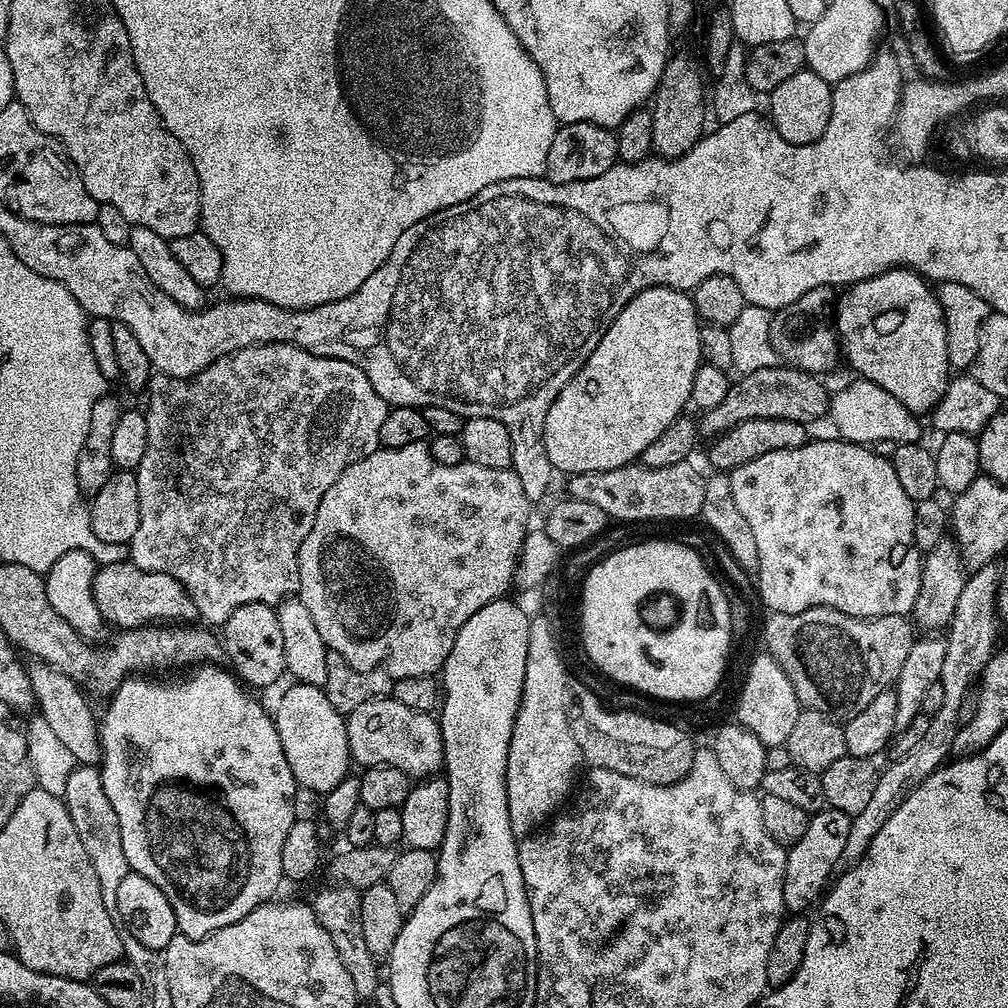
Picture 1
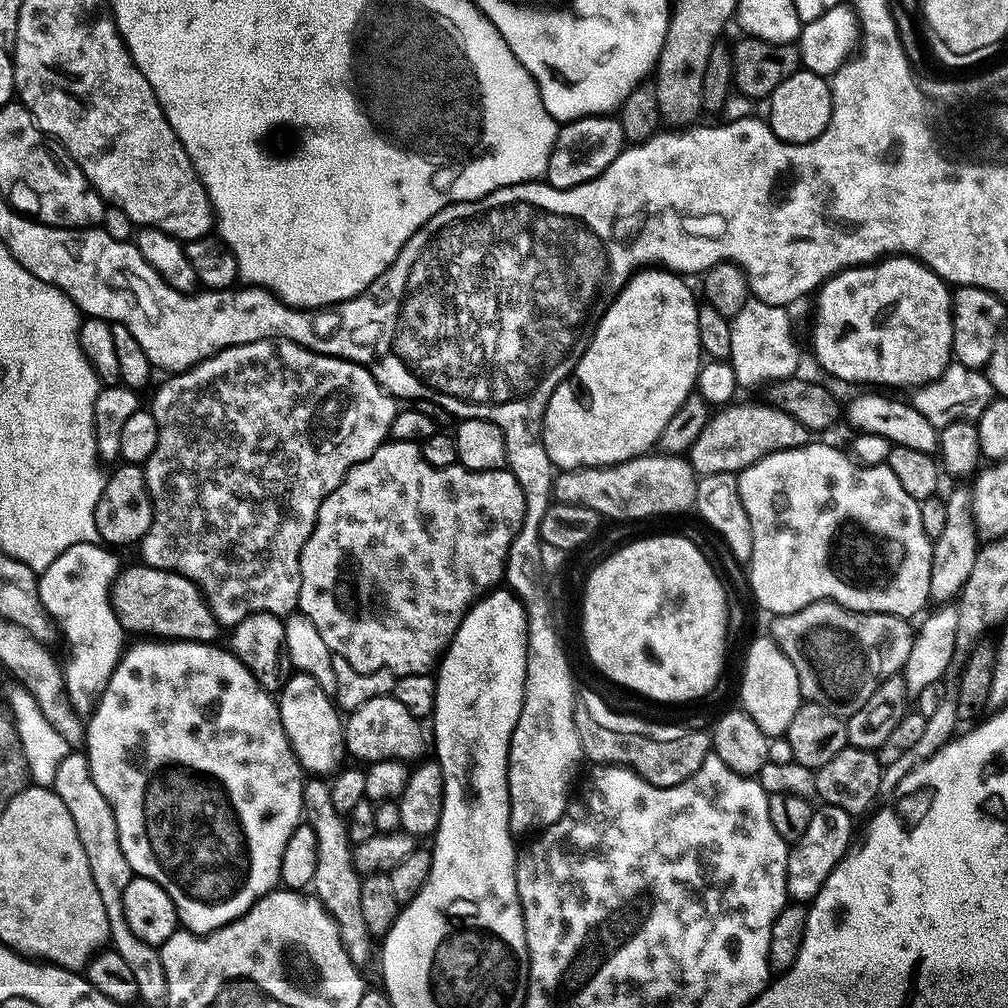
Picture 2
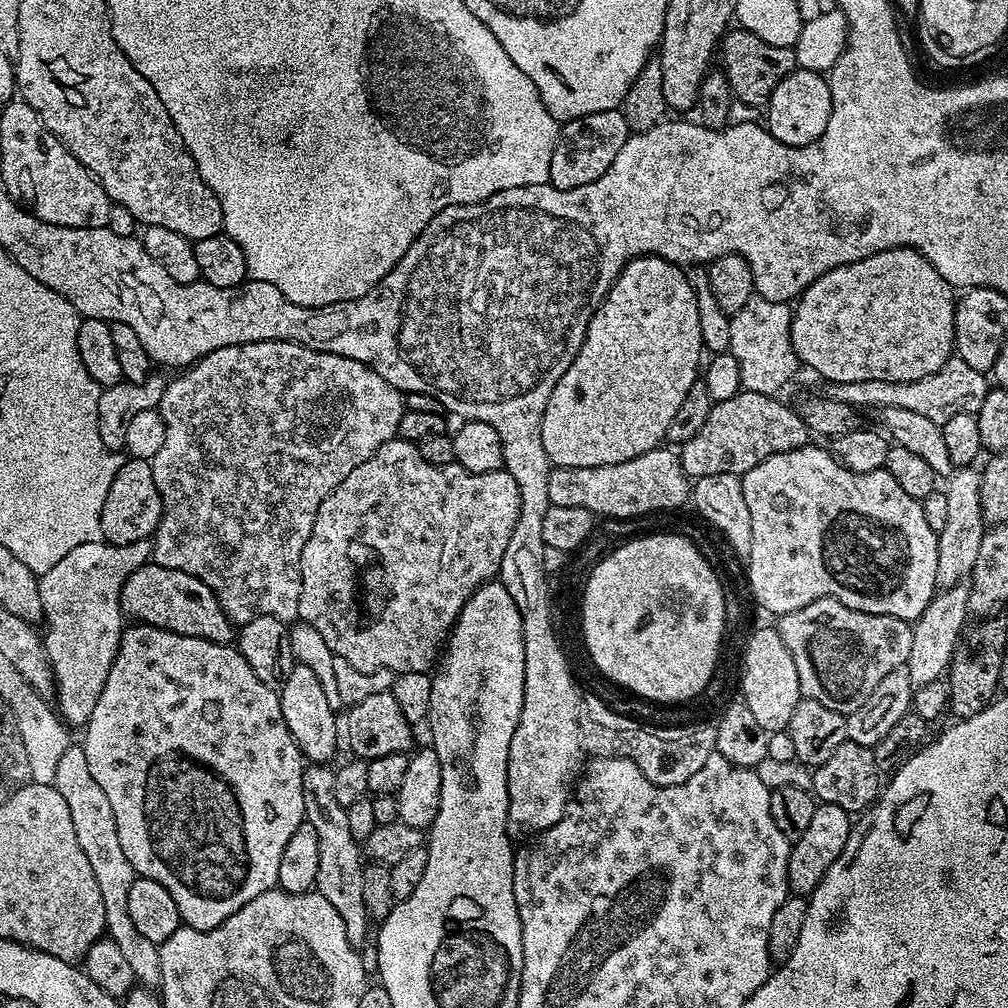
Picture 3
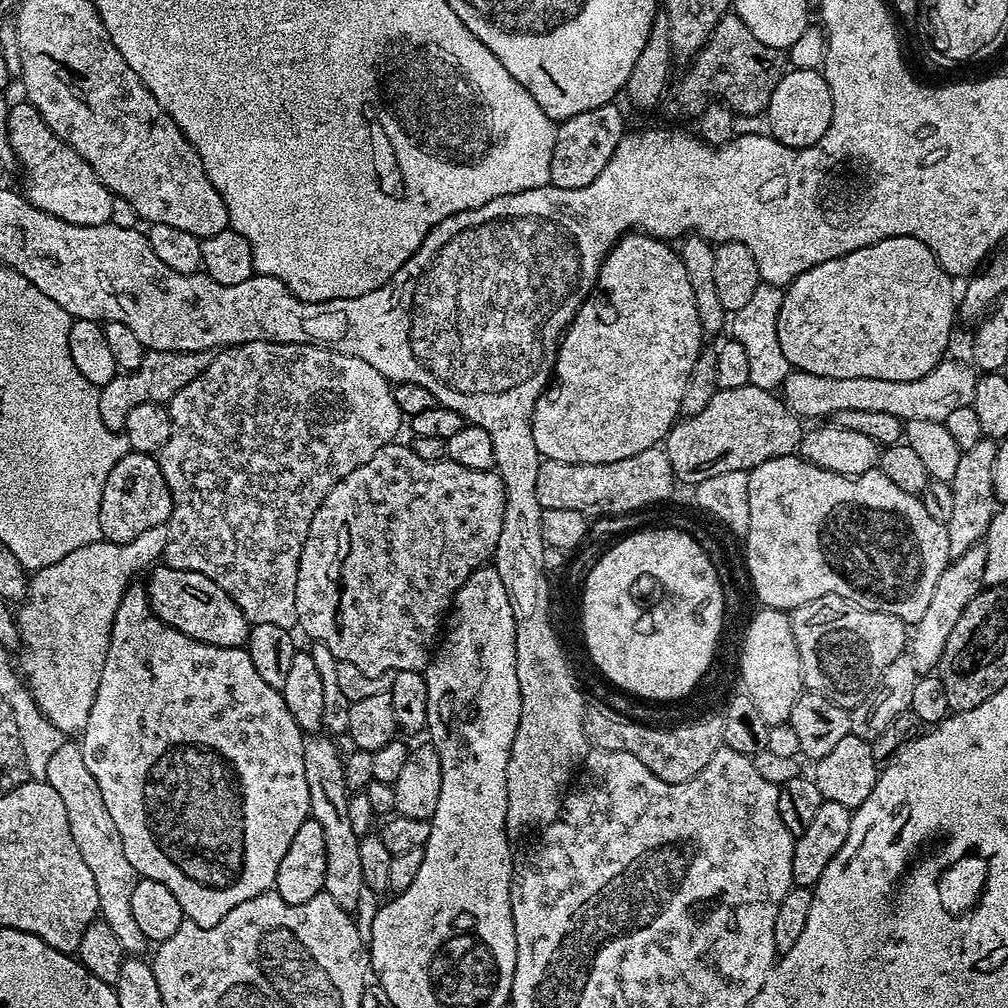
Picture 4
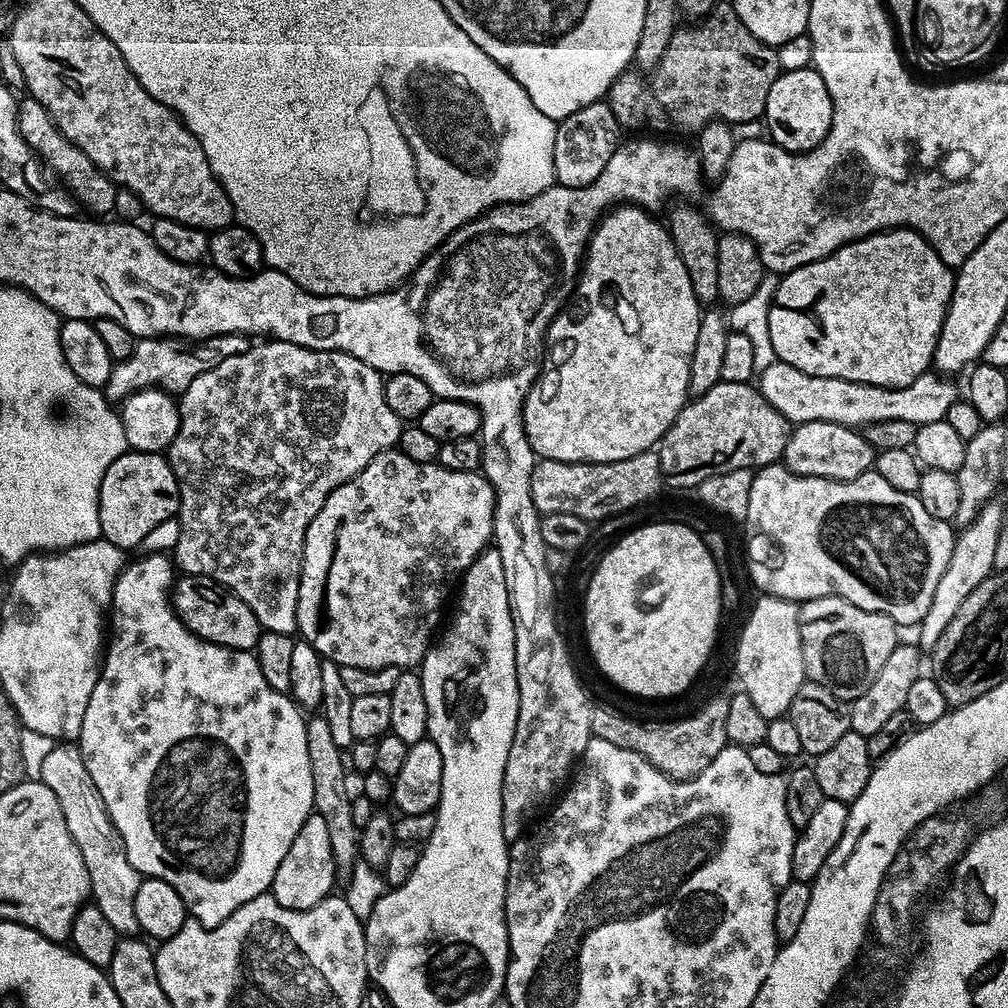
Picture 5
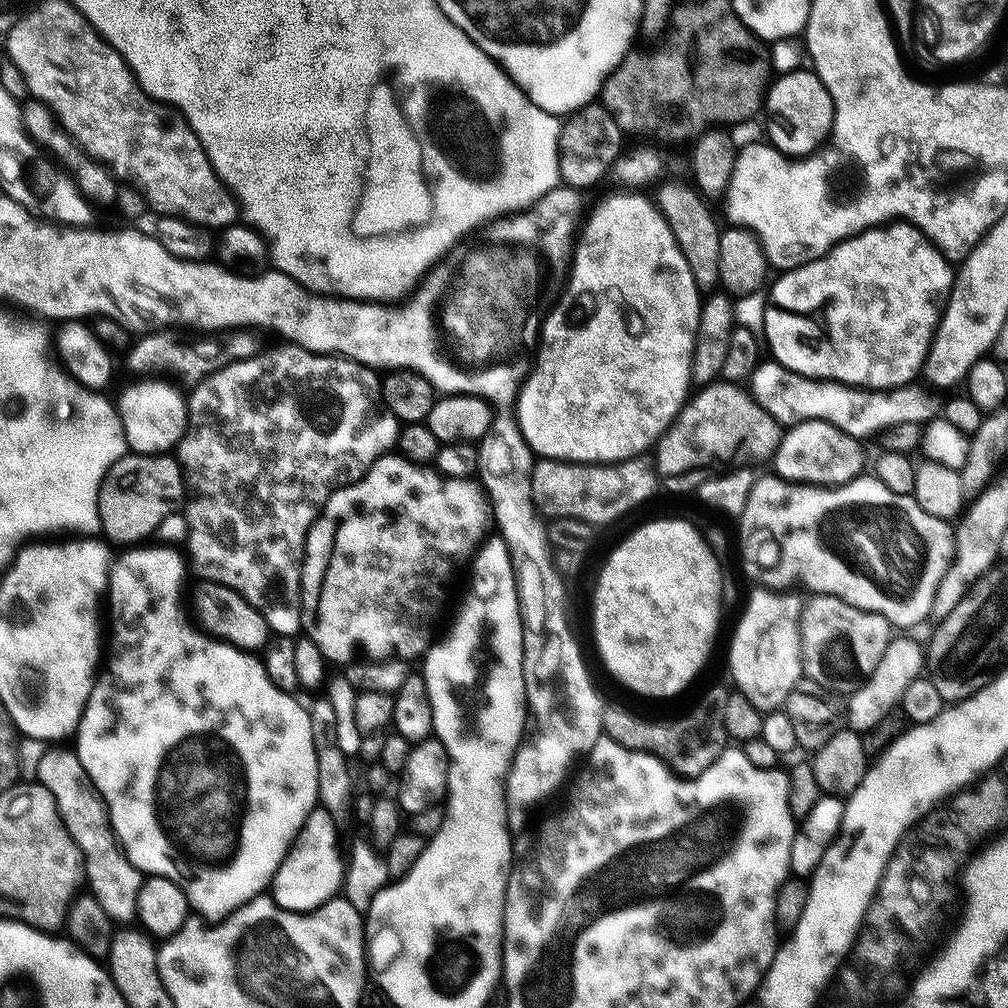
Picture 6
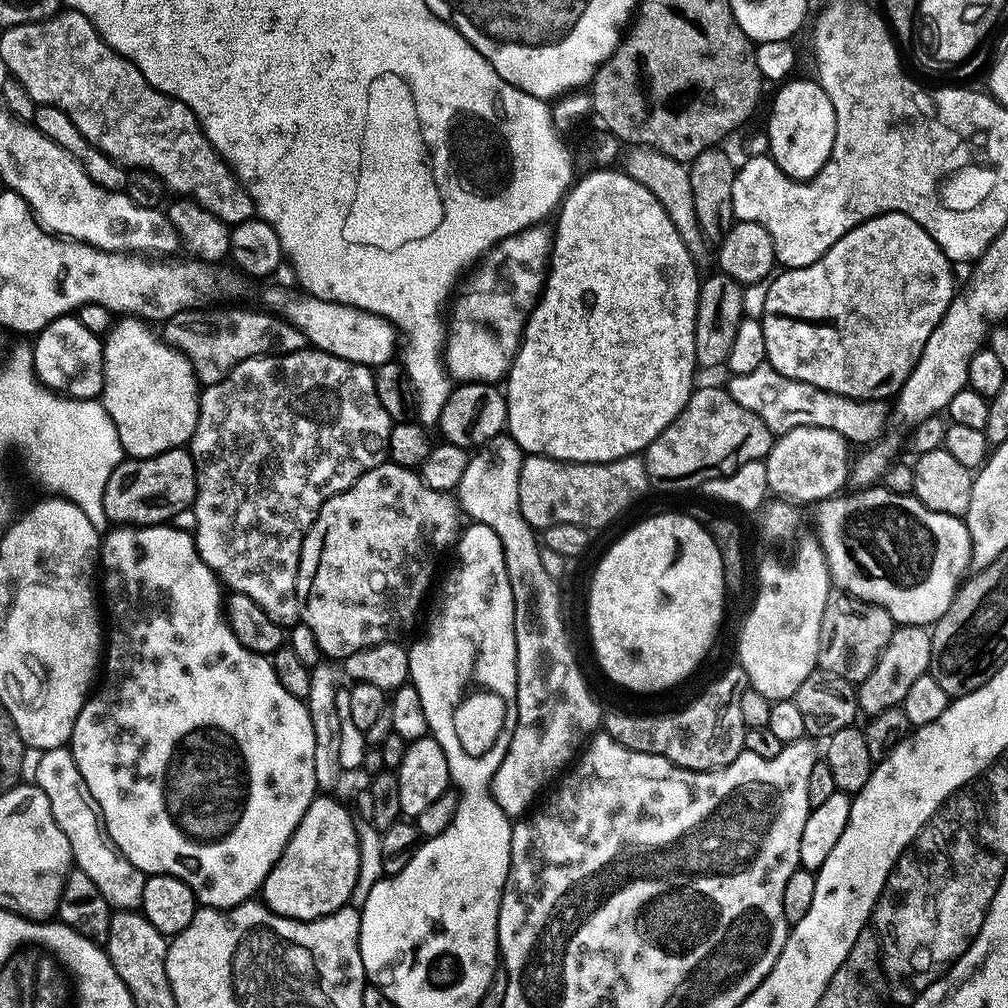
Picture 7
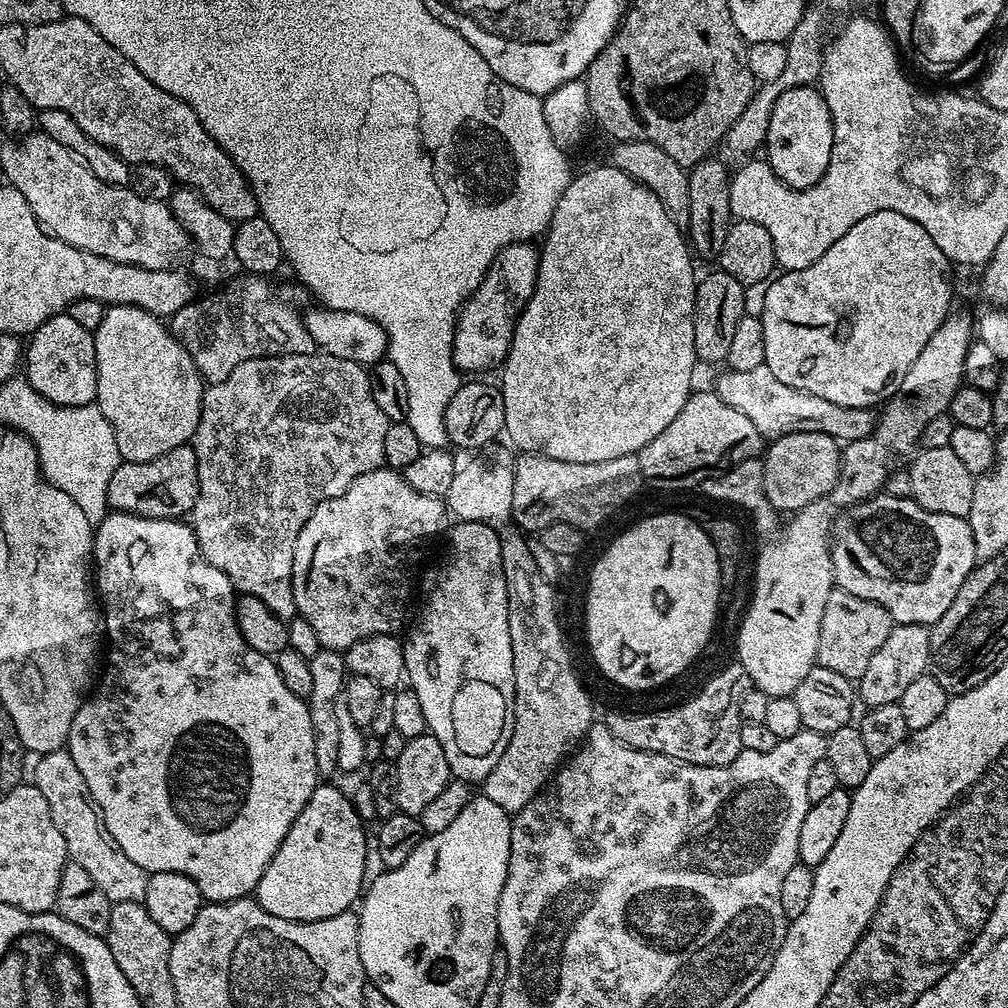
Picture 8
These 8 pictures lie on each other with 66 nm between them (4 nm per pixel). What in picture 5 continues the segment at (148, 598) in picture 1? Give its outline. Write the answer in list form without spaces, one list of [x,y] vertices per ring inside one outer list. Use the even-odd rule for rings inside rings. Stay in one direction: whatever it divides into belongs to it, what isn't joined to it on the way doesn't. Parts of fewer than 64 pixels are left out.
[[[184,574],[173,583],[170,599],[176,617],[198,638],[207,640],[210,644],[220,644],[223,648],[233,648],[236,652],[252,652],[255,649],[262,631],[258,618],[254,618],[254,610],[250,610],[250,606],[246,606],[246,602],[242,602],[242,598],[238,598],[230,589],[223,588],[213,580],[205,580],[202,576]]]

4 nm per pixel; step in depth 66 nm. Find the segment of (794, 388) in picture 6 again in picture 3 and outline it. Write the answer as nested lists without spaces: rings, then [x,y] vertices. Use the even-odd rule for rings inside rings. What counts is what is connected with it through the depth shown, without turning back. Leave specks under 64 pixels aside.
[[[953,355],[942,370],[934,370],[934,374],[926,374],[926,378],[918,378],[914,382],[882,382],[867,380],[866,382],[850,382],[849,384],[832,384],[830,396],[833,400],[841,400],[853,406],[860,404],[876,404],[877,409],[901,408],[914,410],[917,414],[930,418],[935,424],[945,424],[954,418],[954,414],[970,414],[980,411],[982,402],[986,402],[986,394],[990,390],[989,377],[983,372],[974,370],[974,366],[962,362],[962,358]]]

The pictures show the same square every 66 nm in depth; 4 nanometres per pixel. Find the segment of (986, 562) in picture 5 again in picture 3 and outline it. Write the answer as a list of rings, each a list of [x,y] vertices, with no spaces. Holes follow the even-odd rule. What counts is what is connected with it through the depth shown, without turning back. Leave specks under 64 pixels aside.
[[[964,582],[956,584],[952,588],[937,591],[932,601],[926,606],[926,610],[922,610],[922,614],[912,624],[910,654],[906,667],[913,686],[926,686],[926,682],[939,680],[947,673],[953,658],[957,654],[962,633],[970,620],[969,598],[970,590],[968,584]],[[964,623],[966,623],[965,628]],[[960,631],[962,631],[961,636]]]

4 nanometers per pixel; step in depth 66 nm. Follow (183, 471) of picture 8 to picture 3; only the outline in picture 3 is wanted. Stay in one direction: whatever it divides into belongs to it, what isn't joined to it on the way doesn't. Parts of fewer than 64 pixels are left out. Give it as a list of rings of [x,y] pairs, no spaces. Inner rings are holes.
[[[125,459],[125,464],[117,472],[111,473],[108,481],[108,493],[104,505],[100,508],[100,525],[104,540],[109,544],[126,546],[130,542],[148,540],[153,535],[160,521],[160,495],[152,481],[152,465],[147,460]]]

